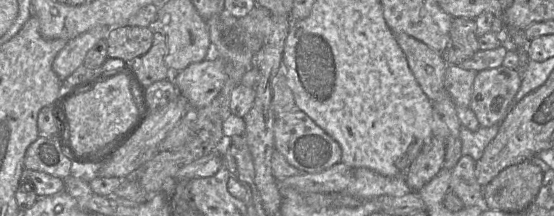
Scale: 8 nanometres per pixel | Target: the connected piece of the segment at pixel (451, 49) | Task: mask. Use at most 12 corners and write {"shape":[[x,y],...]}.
{"shape":[[453,18],[442,56],[460,65],[479,50],[475,19]]}

